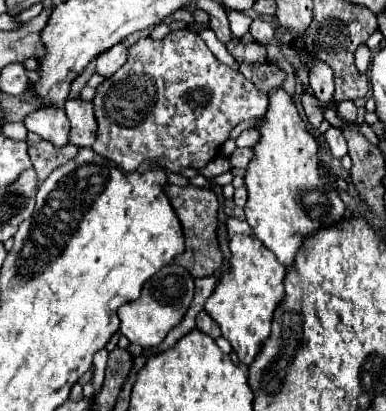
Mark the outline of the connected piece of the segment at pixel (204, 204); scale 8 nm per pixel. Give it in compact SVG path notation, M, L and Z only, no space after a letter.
M168 185L166 195L170 197L170 203L184 227L184 237L186 237L186 251L178 255L174 261L190 271L192 277L208 277L214 275L222 263L222 251L218 245L216 237L216 227L218 227L218 199L212 189L202 189L202 187L178 187L178 185Z

